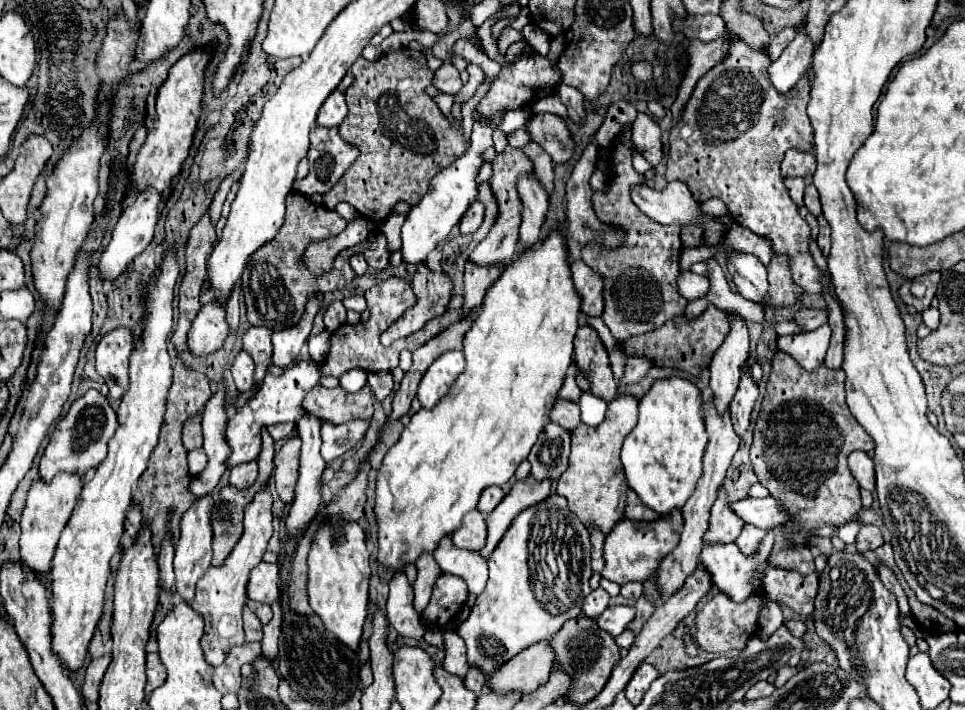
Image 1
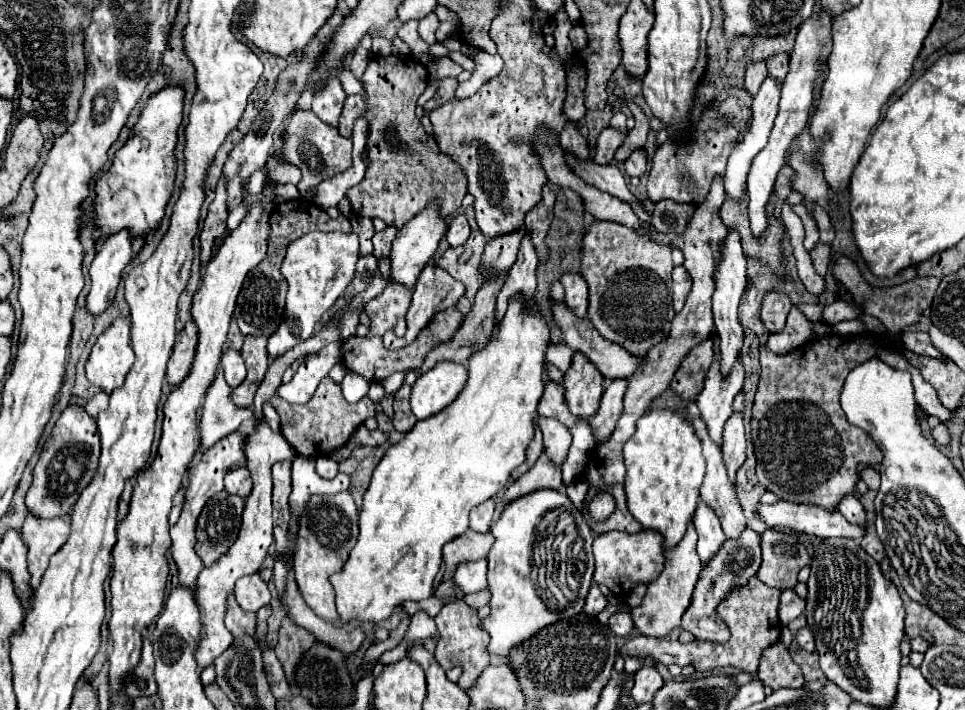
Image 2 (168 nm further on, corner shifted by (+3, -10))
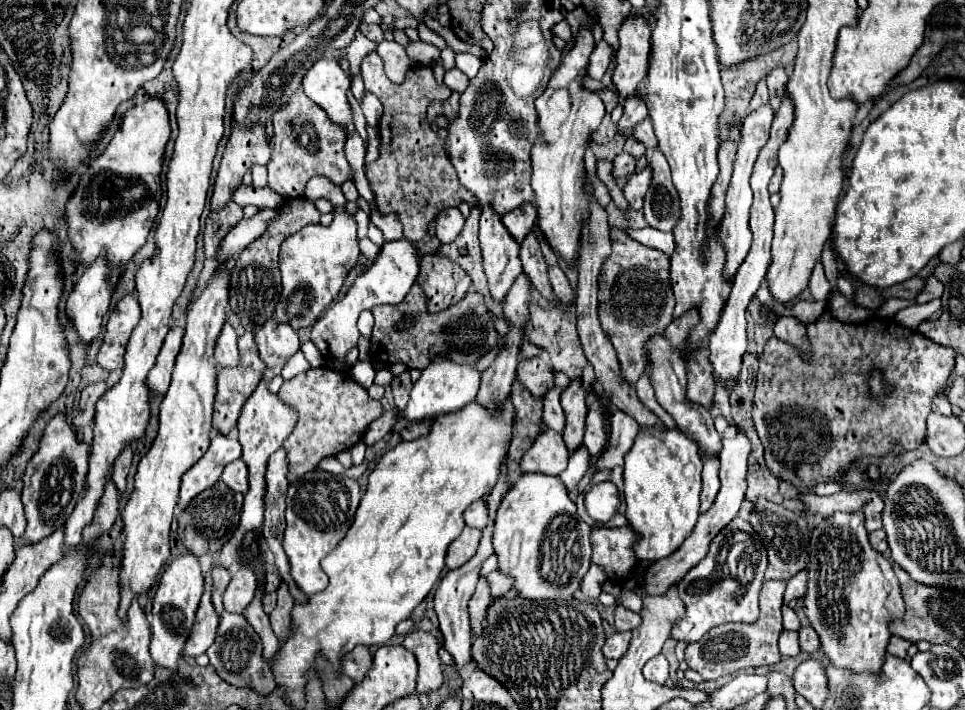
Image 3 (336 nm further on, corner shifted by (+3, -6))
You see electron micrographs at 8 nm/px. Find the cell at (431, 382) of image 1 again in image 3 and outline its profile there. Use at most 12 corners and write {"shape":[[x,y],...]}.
{"shape":[[435,360],[413,384],[403,418],[457,412],[475,400],[481,372]]}

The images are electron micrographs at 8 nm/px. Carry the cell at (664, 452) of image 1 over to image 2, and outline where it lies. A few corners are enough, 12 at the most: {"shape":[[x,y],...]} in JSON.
{"shape":[[653,408],[623,448],[629,512],[675,546],[705,458],[679,412]]}

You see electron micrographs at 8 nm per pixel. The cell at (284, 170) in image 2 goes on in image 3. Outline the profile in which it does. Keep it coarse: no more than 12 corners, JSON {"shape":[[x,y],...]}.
{"shape":[[239,126],[213,186],[211,210],[221,210],[255,164],[267,166],[265,126]]}

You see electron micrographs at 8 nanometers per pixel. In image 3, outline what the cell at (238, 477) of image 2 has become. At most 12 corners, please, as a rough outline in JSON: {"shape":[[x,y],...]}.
{"shape":[[243,460],[227,464],[221,478],[235,492],[249,488]]}

